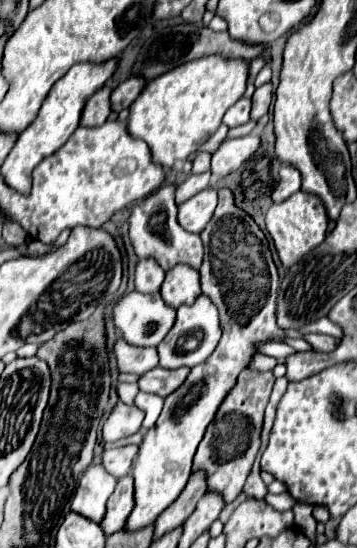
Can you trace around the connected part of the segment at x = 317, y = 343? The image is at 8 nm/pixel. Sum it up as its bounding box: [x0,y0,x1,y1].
[303,334,337,352]

